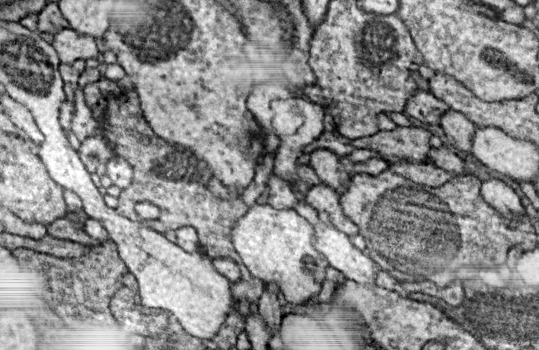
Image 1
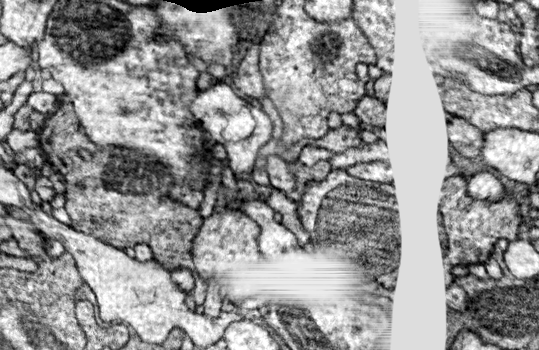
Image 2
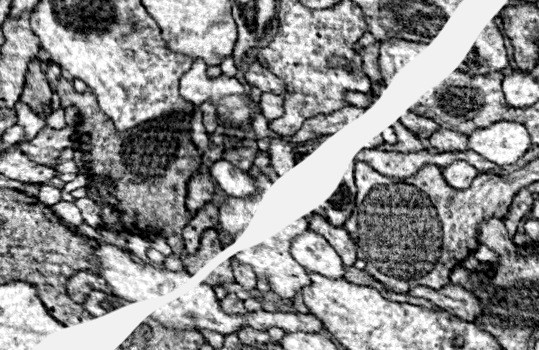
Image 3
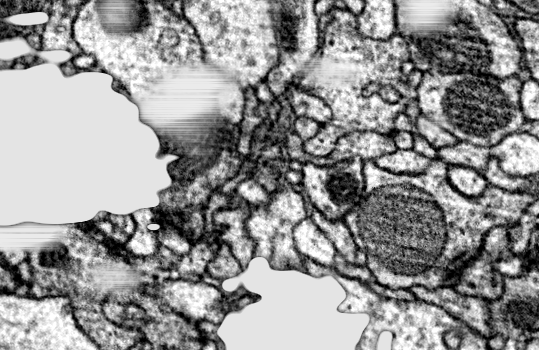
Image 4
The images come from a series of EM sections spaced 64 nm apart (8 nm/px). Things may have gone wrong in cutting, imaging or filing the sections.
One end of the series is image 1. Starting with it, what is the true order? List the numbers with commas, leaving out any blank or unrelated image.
1, 2, 3, 4

